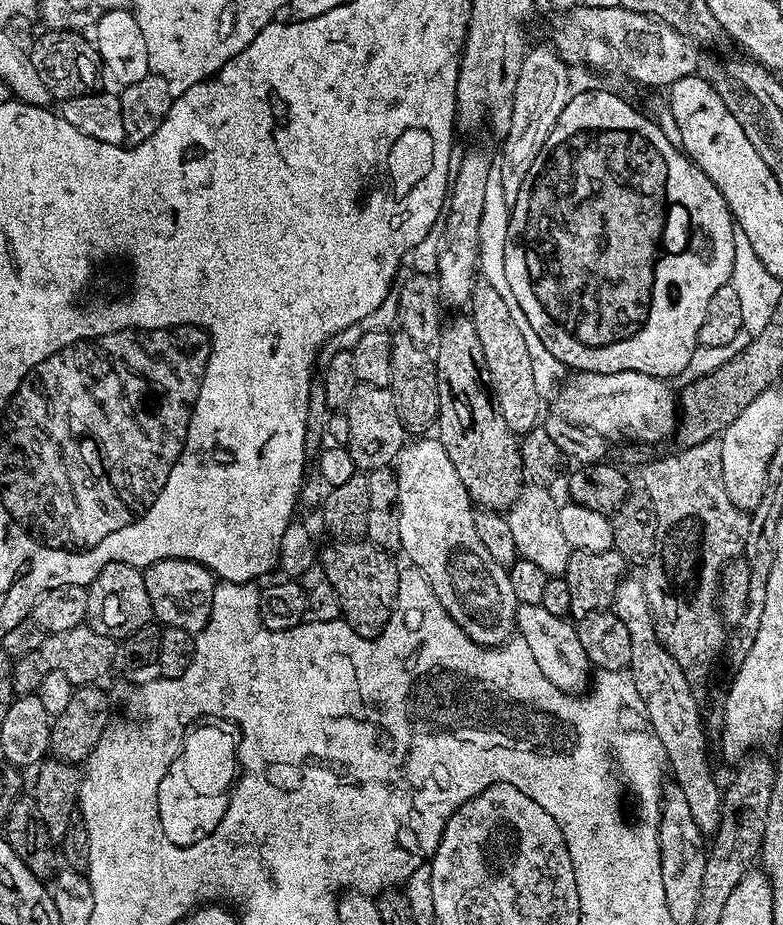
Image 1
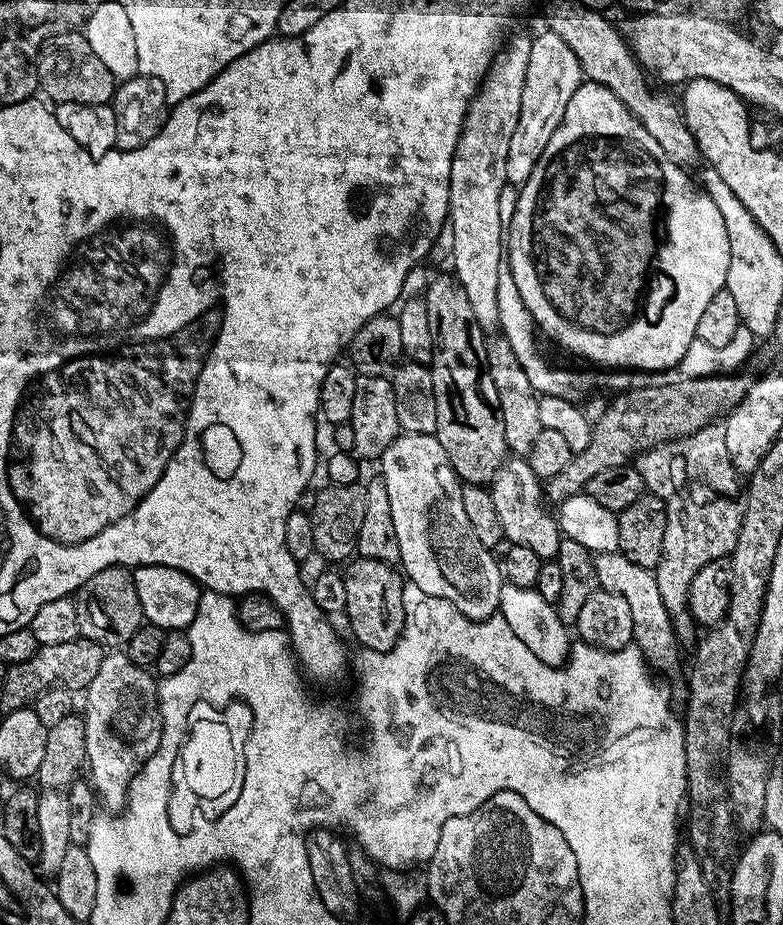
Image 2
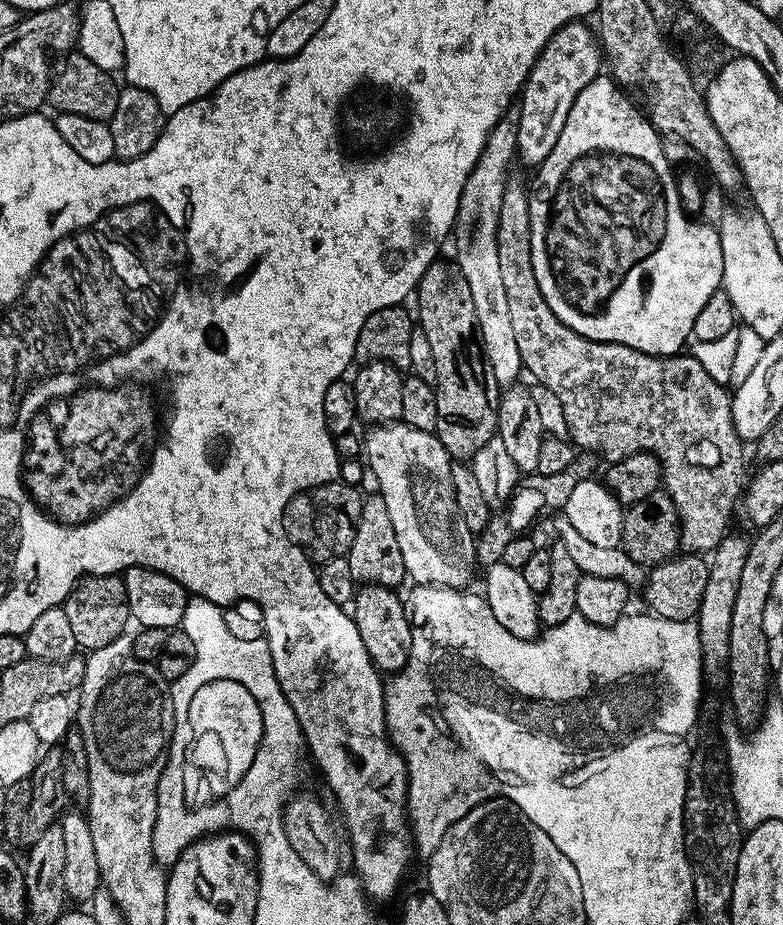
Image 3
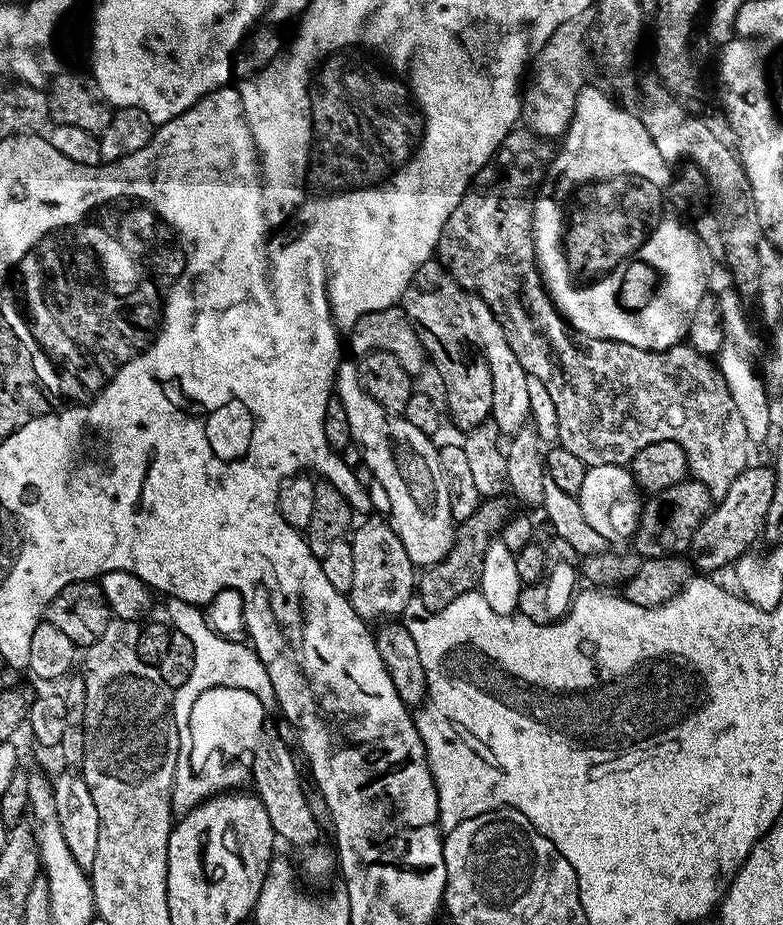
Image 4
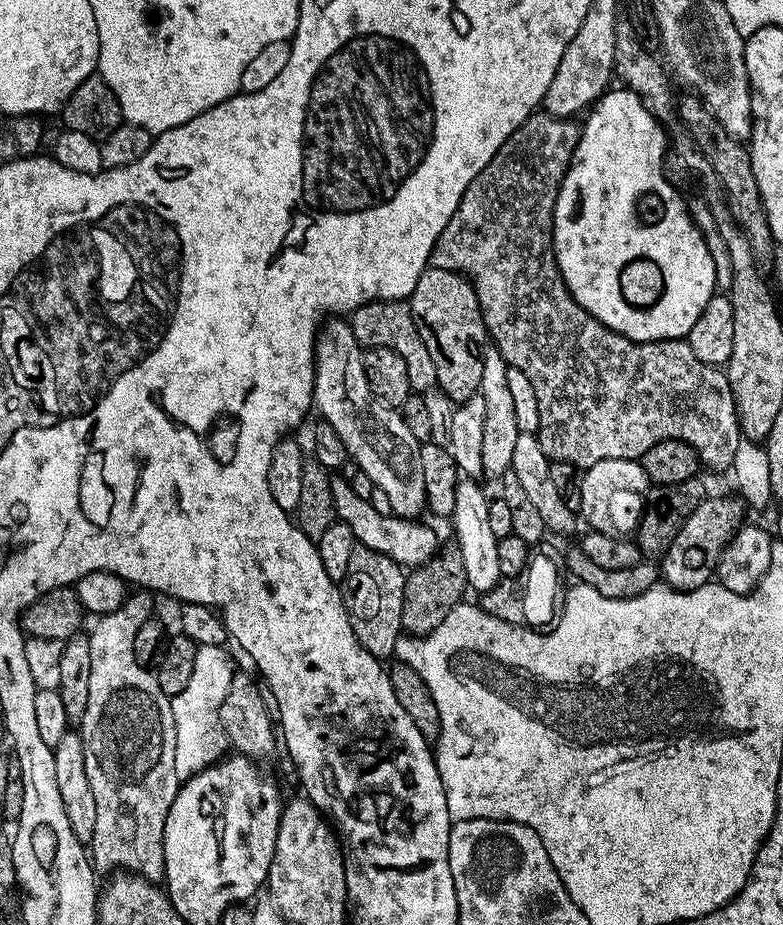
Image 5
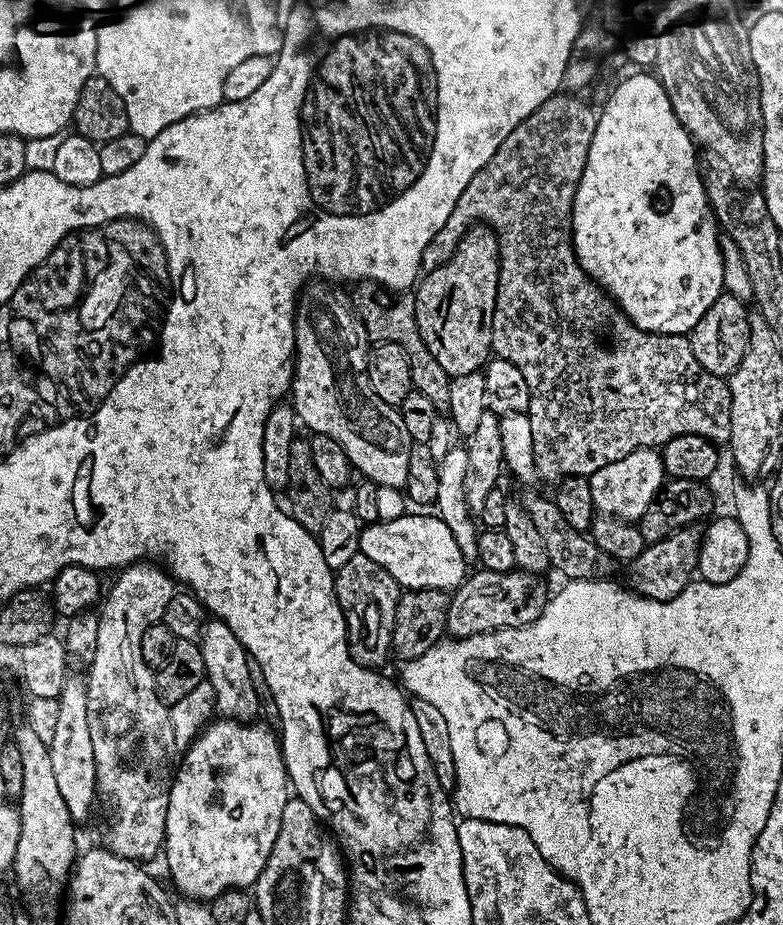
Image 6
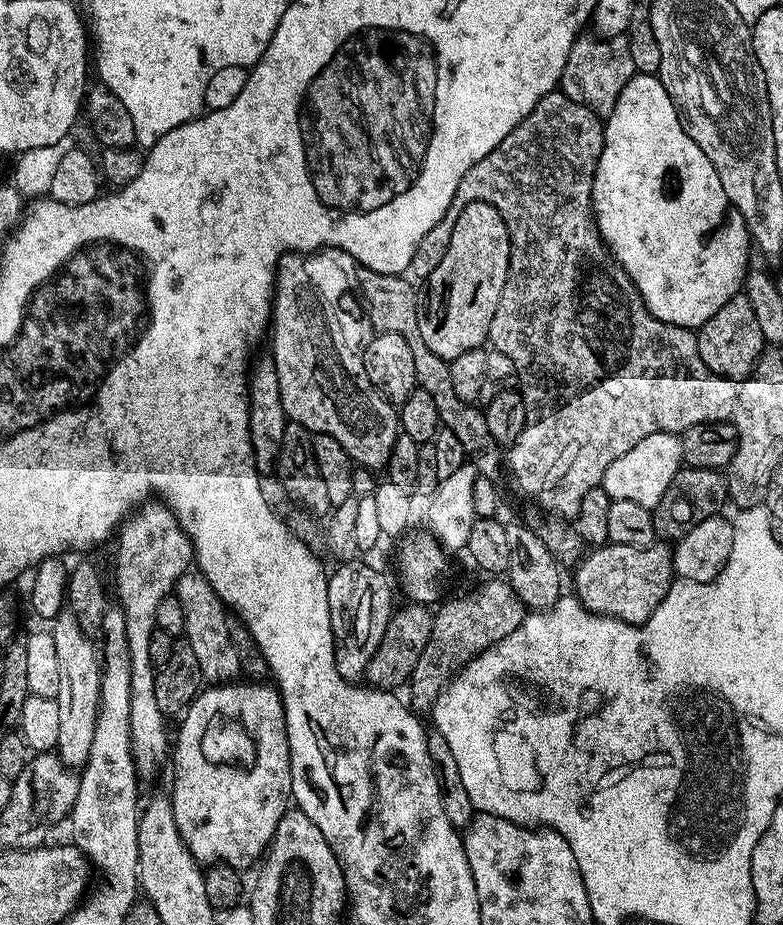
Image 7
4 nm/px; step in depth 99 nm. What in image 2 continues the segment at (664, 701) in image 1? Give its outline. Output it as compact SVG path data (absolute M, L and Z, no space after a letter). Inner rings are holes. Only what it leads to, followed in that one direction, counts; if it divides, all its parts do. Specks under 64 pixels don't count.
M602 552L593 559L597 585L603 591L616 592L630 606L630 618L634 622L632 638L635 647L644 654L653 669L672 668L676 664L676 644L678 637L672 626L672 617L666 610L666 602L662 602L662 594L658 591L658 582L653 569L637 566L619 552Z

